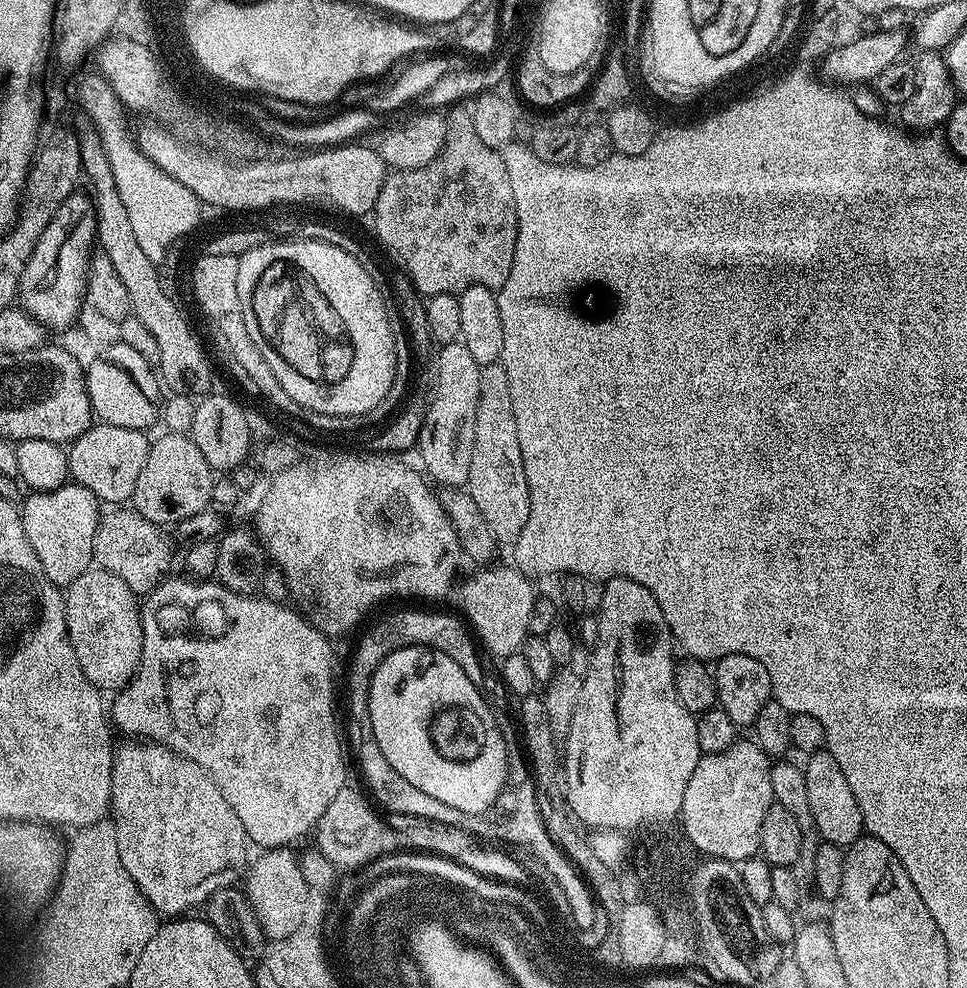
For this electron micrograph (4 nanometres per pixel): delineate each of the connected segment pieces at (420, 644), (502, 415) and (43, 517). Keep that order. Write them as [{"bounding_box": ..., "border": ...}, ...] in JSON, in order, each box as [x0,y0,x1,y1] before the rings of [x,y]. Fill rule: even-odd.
[{"bounding_box":[348,612,484,762],"border":[[[392,612],[385,620],[380,620],[364,637],[360,640],[360,645],[356,648],[356,653],[352,656],[352,665],[348,668],[348,708],[352,711],[352,720],[360,727],[360,736],[358,736],[358,746],[366,746],[366,754],[378,762],[376,752],[376,739],[373,738],[372,727],[370,726],[370,714],[368,713],[368,691],[370,690],[370,682],[374,678],[374,672],[378,670],[378,666],[388,656],[400,651],[403,648],[433,648],[442,654],[446,654],[450,658],[454,658],[454,662],[458,662],[458,666],[462,666],[466,678],[470,678],[470,682],[483,685],[484,668],[480,665],[481,653],[478,651],[477,641],[474,639],[473,633],[470,631],[469,625],[465,623],[459,615],[451,616],[448,612]]]},{"bounding_box":[466,362,530,545],"border":[[[499,362],[485,364],[480,370],[478,406],[474,414],[474,458],[470,458],[470,474],[466,491],[470,494],[470,498],[474,498],[474,506],[478,506],[478,514],[486,518],[486,526],[490,526],[490,534],[494,534],[497,545],[515,545],[518,534],[522,534],[522,526],[526,526],[526,518],[530,518],[530,494],[526,486],[526,474],[522,470],[522,450],[518,450],[518,426],[514,426],[510,382],[506,382],[506,370]]]},{"bounding_box":[22,482,102,586],"border":[[[75,482],[50,492],[32,492],[29,497],[22,504],[22,530],[26,530],[26,538],[30,546],[34,546],[34,554],[38,554],[46,578],[57,586],[73,584],[83,572],[93,567],[94,538],[102,515],[101,501],[90,494],[86,486]]]}]

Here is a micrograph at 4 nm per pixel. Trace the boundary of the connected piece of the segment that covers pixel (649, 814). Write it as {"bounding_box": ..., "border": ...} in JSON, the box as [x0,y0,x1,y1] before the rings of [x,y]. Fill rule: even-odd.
{"bounding_box":[562,576,701,827],"border":[[[615,576],[613,580],[603,581],[604,593],[600,596],[600,610],[598,610],[598,636],[595,643],[591,645],[592,657],[588,660],[588,669],[584,672],[584,680],[579,681],[579,692],[576,695],[576,703],[571,715],[567,717],[568,722],[568,745],[562,748],[565,762],[566,776],[570,778],[572,787],[572,804],[580,812],[580,816],[599,824],[611,824],[619,827],[641,824],[641,821],[657,821],[663,825],[667,820],[676,820],[680,814],[680,807],[686,794],[686,782],[690,782],[690,774],[694,774],[694,766],[698,766],[701,758],[701,750],[698,746],[698,728],[696,716],[687,712],[674,690],[674,659],[672,660],[672,648],[674,641],[672,631],[668,629],[666,618],[658,606],[658,602],[646,586],[634,582],[630,578]]]}

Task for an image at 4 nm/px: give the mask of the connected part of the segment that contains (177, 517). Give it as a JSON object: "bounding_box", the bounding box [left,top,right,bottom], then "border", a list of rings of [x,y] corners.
{"bounding_box":[130,432,214,526],"border":[[[179,432],[163,435],[148,445],[146,466],[142,466],[142,474],[138,474],[130,504],[139,516],[150,522],[178,526],[211,505],[214,469],[202,458],[202,450],[198,450],[191,435]]]}

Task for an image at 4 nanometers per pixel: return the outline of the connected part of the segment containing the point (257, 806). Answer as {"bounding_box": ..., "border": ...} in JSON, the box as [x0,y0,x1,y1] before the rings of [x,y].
{"bounding_box":[110,582,346,849],"border":[[[162,582],[148,593],[140,609],[142,622],[142,658],[136,671],[136,677],[119,689],[117,698],[110,704],[110,720],[132,738],[147,738],[157,744],[165,744],[172,752],[193,760],[199,768],[215,782],[222,798],[238,814],[238,822],[242,822],[244,835],[249,841],[261,844],[261,849],[283,848],[290,845],[291,840],[313,831],[322,816],[322,810],[334,802],[334,794],[338,794],[346,786],[344,780],[344,752],[340,749],[340,732],[336,729],[336,704],[332,701],[332,648],[327,637],[312,627],[295,607],[287,606],[271,598],[259,598],[255,595],[236,596],[221,588],[219,583],[208,582],[203,585],[205,600],[192,600],[189,604],[179,604],[172,600],[172,588],[168,582]]]}

